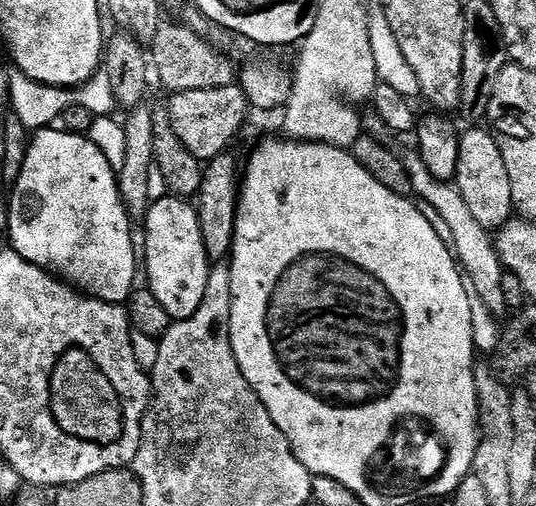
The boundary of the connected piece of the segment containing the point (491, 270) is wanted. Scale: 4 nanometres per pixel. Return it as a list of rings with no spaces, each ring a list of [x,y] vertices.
[[[411,153],[409,156],[406,154],[403,162],[405,172],[408,173],[413,186],[413,195],[418,200],[430,204],[444,218],[444,223],[448,224],[458,254],[456,260],[464,278],[474,283],[479,301],[487,305],[490,316],[505,315],[507,310],[504,305],[502,280],[506,270],[501,266],[494,236],[483,225],[479,225],[479,220],[471,214],[471,208],[467,206],[467,201],[463,201],[463,193],[459,193],[456,185],[452,182],[437,180],[435,176],[432,176],[430,169],[427,169],[417,153]]]

